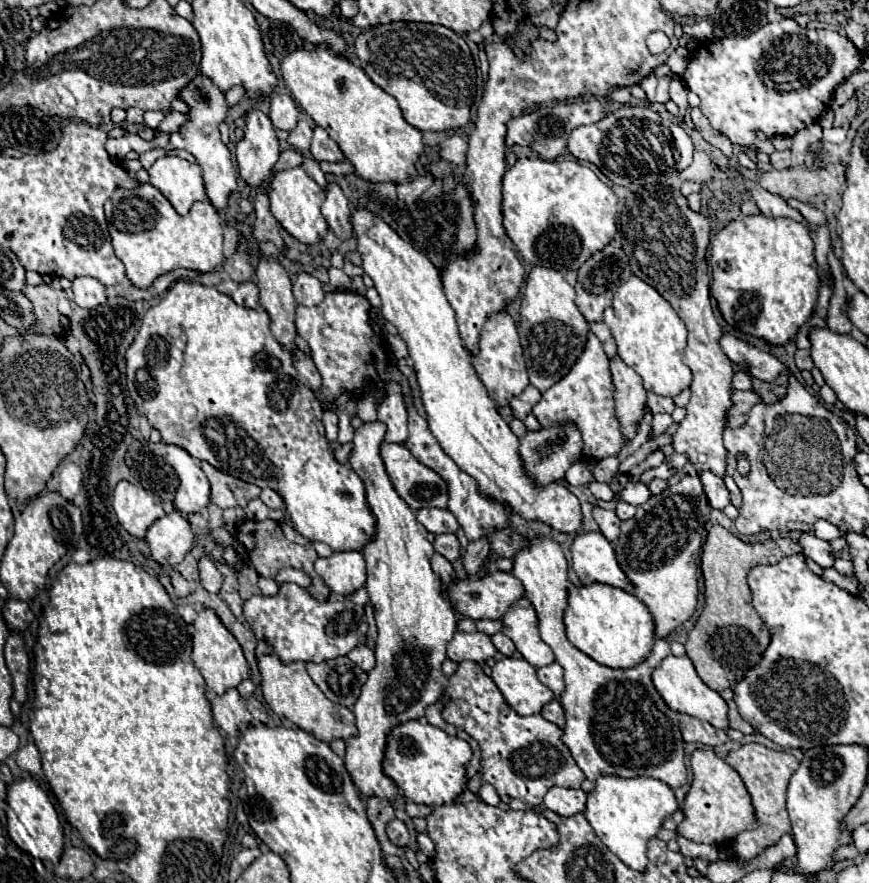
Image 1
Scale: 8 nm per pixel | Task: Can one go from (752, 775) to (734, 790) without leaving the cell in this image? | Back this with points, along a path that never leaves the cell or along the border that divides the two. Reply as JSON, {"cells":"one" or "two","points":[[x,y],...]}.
{"cells":"two","points":[[720,846],[720,844],[734,839],[741,831],[757,826],[749,792],[739,773],[724,758]]}

